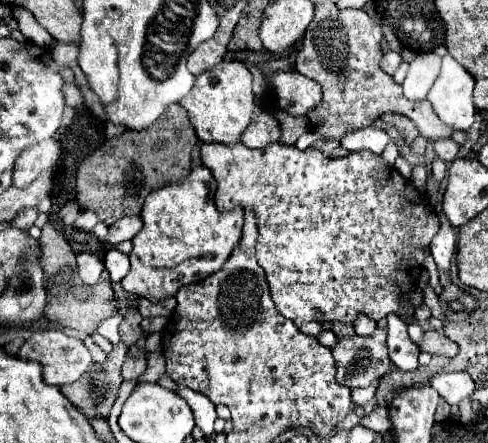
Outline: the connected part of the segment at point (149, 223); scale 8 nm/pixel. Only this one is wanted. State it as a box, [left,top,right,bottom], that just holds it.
[122,166,244,302]

